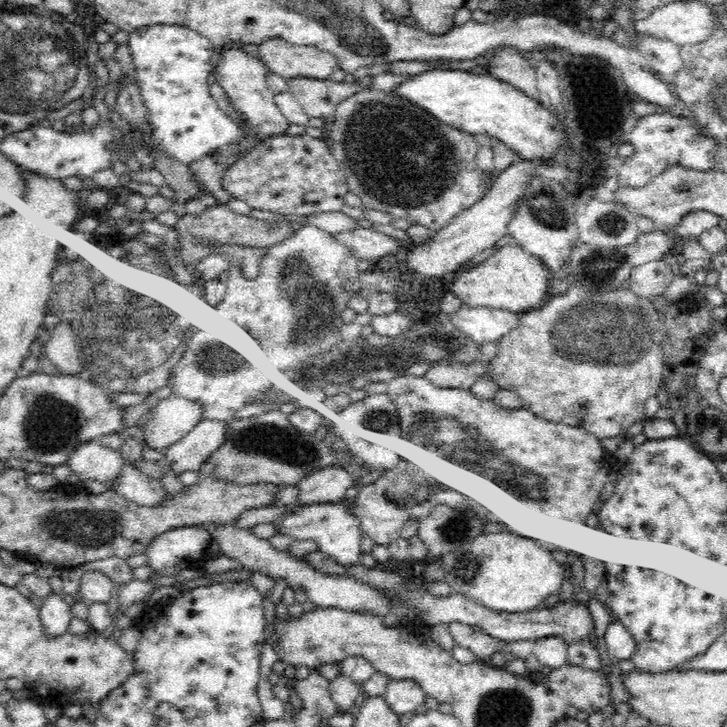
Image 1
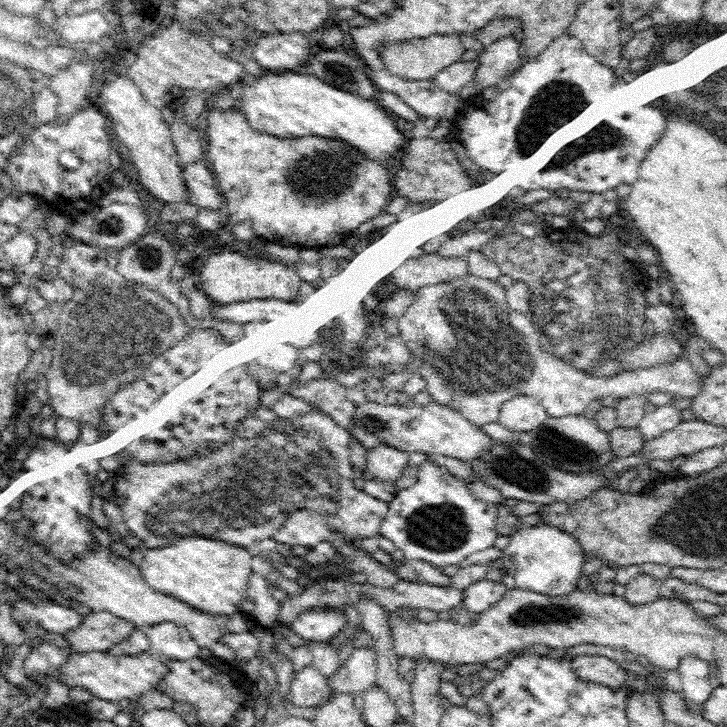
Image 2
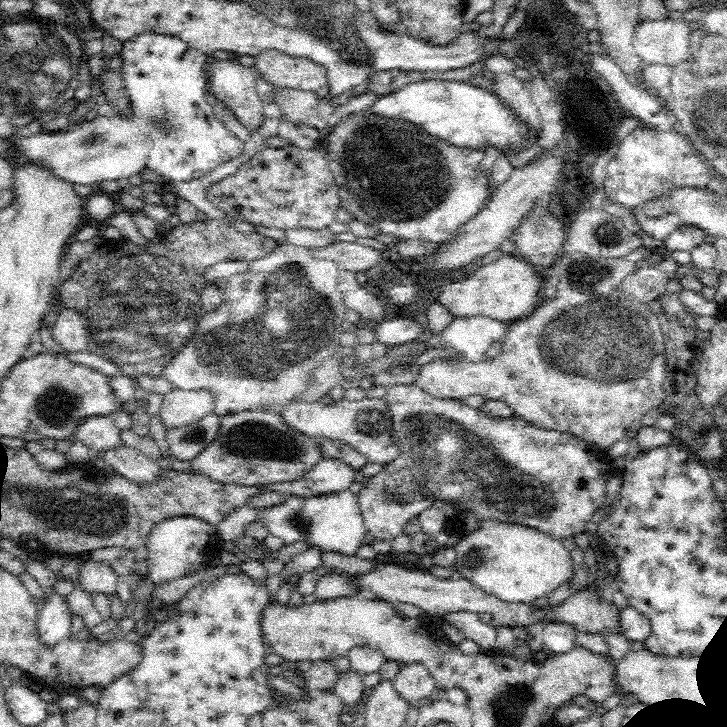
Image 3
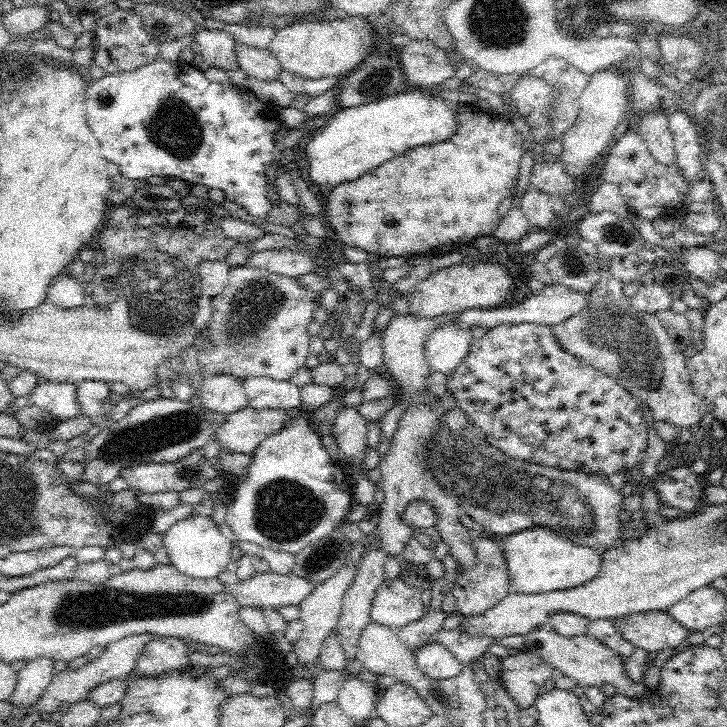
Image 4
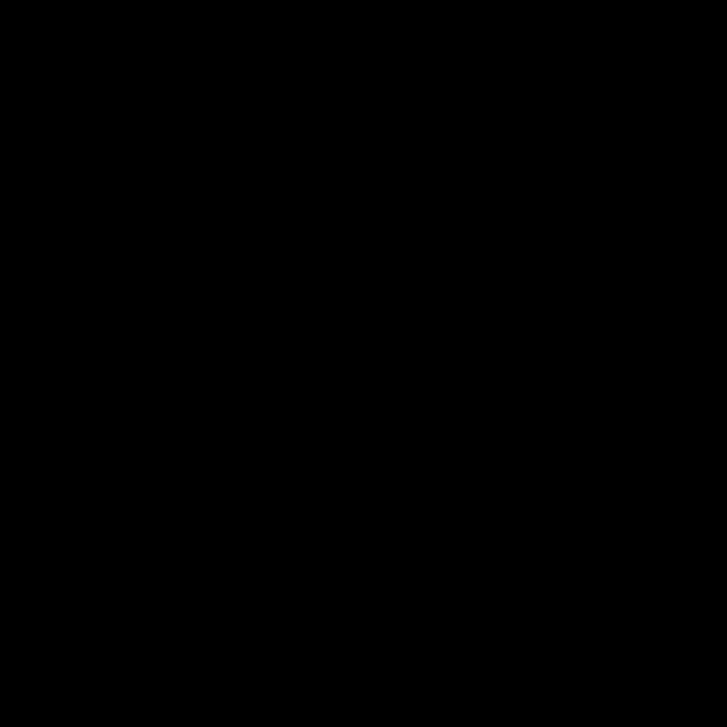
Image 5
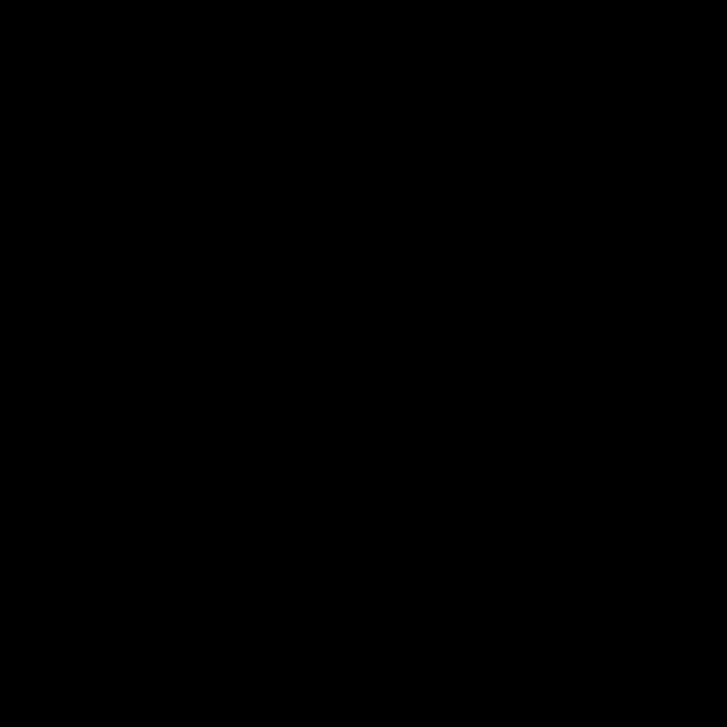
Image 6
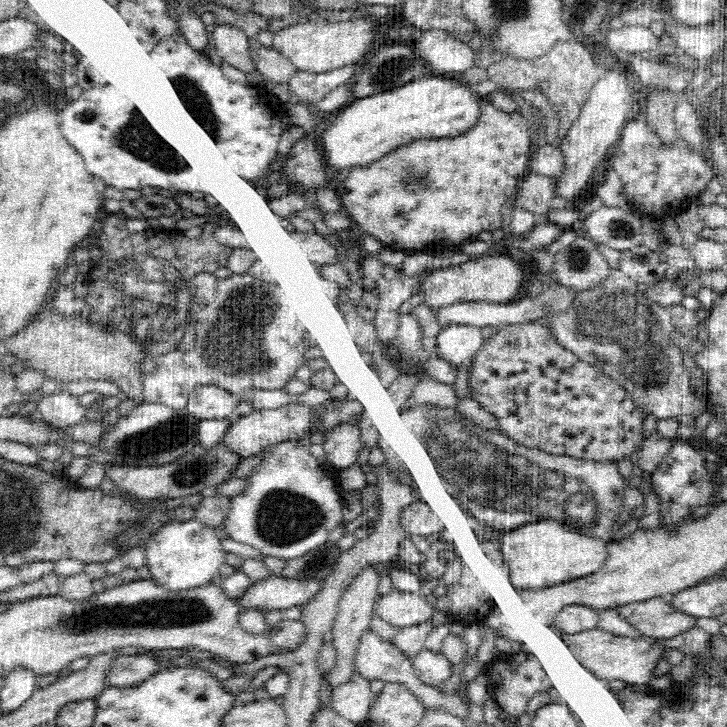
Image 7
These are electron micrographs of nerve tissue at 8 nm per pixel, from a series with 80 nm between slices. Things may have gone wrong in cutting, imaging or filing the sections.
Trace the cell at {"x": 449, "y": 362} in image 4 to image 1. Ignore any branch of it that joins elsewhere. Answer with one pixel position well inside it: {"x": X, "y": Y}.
{"x": 483, "y": 325}

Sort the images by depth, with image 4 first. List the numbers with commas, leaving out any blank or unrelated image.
4, 7, 2, 3, 1

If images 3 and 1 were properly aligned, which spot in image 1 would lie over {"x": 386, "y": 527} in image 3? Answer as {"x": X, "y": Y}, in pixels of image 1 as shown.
{"x": 383, "y": 532}

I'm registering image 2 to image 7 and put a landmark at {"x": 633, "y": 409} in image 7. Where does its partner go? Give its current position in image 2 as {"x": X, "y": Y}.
{"x": 96, "y": 408}

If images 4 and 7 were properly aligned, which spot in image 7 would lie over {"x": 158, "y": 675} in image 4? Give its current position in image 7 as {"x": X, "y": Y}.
{"x": 141, "y": 688}

